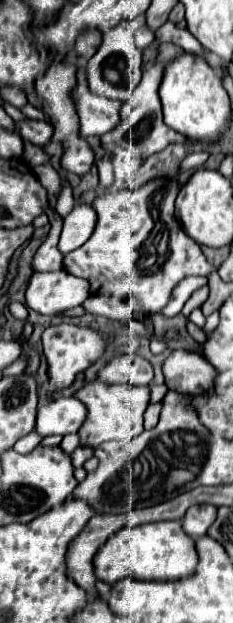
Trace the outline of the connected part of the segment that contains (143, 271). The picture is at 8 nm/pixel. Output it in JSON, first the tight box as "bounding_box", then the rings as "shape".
{"bounding_box":[64,178,216,316],"shape":[[[160,178],[136,190],[100,194],[92,202],[98,214],[96,230],[84,246],[64,256],[64,270],[86,278],[92,294],[100,294],[104,284],[126,282],[126,288],[142,302],[146,316],[160,312],[180,280],[188,276],[208,276],[216,270],[204,260],[198,246],[188,246],[196,242],[182,232],[180,222],[174,216],[178,188],[176,180]]]}

